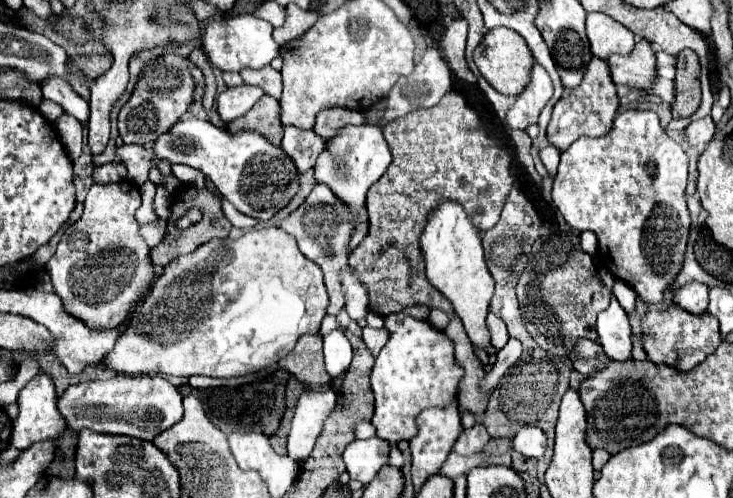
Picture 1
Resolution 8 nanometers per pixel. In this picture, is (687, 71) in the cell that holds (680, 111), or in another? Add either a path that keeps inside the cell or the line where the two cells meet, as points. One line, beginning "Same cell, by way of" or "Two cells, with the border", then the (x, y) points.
Same cell, by way of (690, 91)

